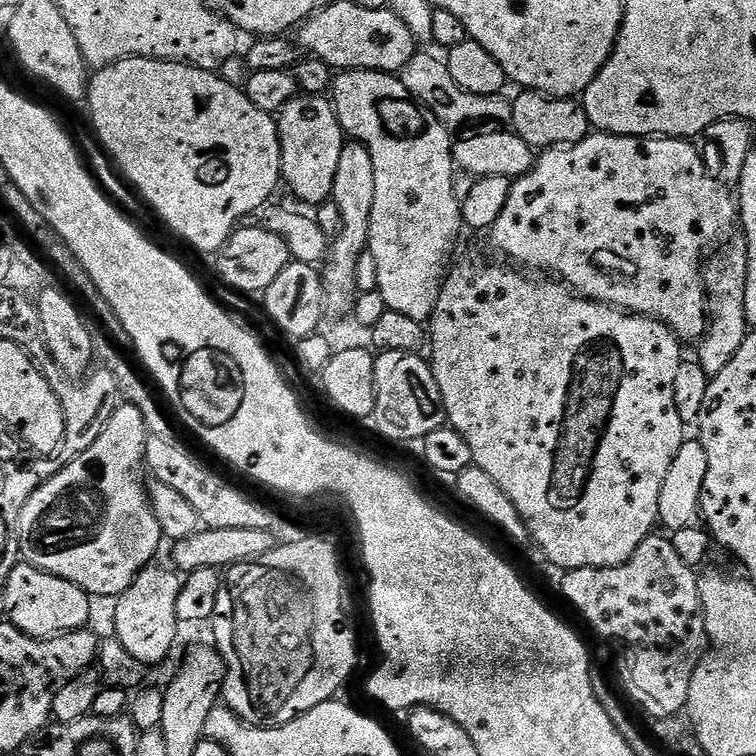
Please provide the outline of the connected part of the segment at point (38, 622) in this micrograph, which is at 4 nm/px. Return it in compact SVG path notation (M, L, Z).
M16 564L10 578L2 585L2 592L7 619L15 628L36 640L49 640L51 636L61 636L63 632L79 632L92 616L93 601L88 593L74 586L74 582L66 582L41 568L35 568L33 564Z

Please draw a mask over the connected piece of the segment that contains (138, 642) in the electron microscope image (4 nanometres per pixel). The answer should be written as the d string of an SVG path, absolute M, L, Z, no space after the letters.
M156 567L143 568L135 582L115 601L115 639L120 640L122 646L126 646L126 650L130 650L130 654L145 666L162 663L176 644L178 594L184 585L181 573L175 567Z

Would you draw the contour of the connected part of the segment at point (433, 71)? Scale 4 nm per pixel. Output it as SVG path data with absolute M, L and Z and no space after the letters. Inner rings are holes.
M424 50L417 51L416 55L410 58L410 62L404 71L399 73L398 79L404 83L406 90L416 100L419 100L425 108L429 108L437 118L449 129L455 130L463 124L468 124L471 120L504 120L511 121L512 106L503 95L499 96L479 96L464 92L450 78L447 63L443 59L435 60L432 56L427 56Z

